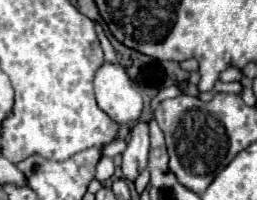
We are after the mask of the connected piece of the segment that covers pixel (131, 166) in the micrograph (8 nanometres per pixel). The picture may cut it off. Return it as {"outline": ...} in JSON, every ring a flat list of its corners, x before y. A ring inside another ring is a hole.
{"outline":[[136,124,128,138,128,148,124,150,124,162,122,162,122,174,126,180,136,180,138,174,148,164,148,124]]}

